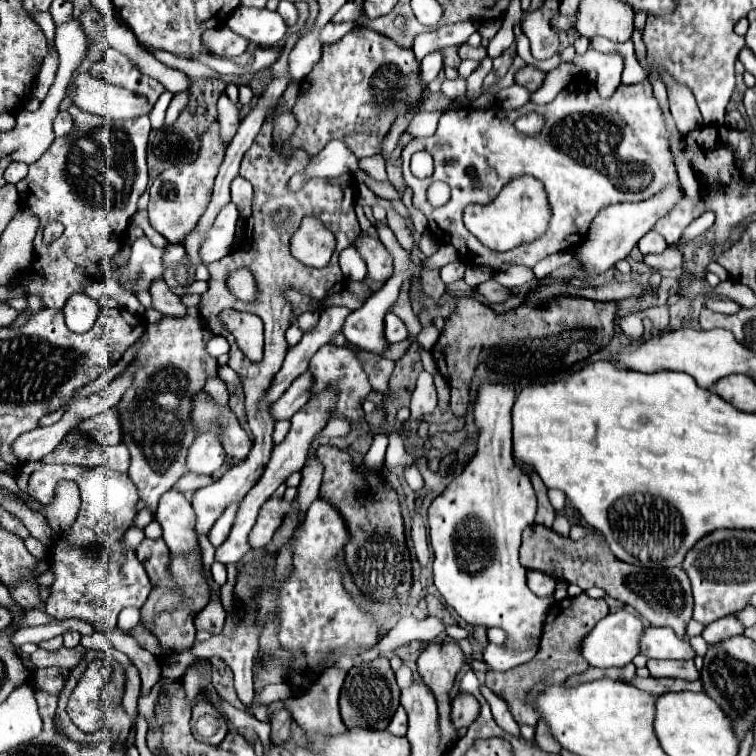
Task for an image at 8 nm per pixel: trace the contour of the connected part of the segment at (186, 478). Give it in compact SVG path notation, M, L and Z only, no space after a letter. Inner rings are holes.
M188 473L183 475L173 486L173 488L179 492L196 491L199 488L211 485L214 479L210 476L197 475Z

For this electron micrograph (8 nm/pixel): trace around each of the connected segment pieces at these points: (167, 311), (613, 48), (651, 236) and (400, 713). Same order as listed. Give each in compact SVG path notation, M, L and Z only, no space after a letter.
M155 280L151 284L151 296L153 296L153 309L159 310L165 316L185 316L187 308L183 306L181 298L177 294L173 294L165 280Z
M593 38L591 40L591 48L595 48L595 50L599 50L599 52L619 52L619 44L615 44L615 42L611 42L611 40L607 40L607 38Z
M647 232L641 240L639 240L639 250L641 250L641 254L649 254L649 252L655 252L655 254L659 254L659 252L663 252L665 248L667 248L667 244L665 244L665 240L657 234L657 232Z
M403 706L397 708L397 712L395 712L395 716L393 716L393 720L391 720L387 730L391 734L395 734L395 736L405 736L407 734L407 712L405 712Z

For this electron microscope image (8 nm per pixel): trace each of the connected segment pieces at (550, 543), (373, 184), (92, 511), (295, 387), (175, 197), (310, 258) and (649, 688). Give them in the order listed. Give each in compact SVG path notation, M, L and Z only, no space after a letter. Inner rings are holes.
M539 524L525 528L519 556L521 556L519 562L527 570L539 570L555 580L577 584L583 590L597 586L605 590L607 596L633 606L651 626L671 626L677 636L687 638L685 628L693 614L693 596L689 578L683 568L659 570L659 568L639 568L633 564L623 564L609 550L609 546L601 542L595 534L589 534L581 540L571 540Z
M357 170L355 172L355 176L357 176L357 180L359 182L363 182L363 184L367 184L379 198L389 198L389 200L401 200L401 196L399 196L399 192L391 186L391 182L379 182L379 180L373 180L371 176L367 176L363 170Z
M27 462L17 478L17 486L25 496L31 496L41 504L51 504L57 480L79 482L81 510L73 522L73 530L63 536L67 546L51 550L49 560L55 580L45 612L55 620L85 620L93 624L95 630L115 628L119 612L127 606L141 608L151 592L151 582L143 564L139 564L133 550L123 546L123 534L133 526L137 516L139 494L127 474L111 468L83 468L45 462Z
M311 372L301 374L289 388L287 392L271 406L271 414L275 416L275 420L285 420L285 418L293 418L295 412L299 412L307 400L311 398Z
M219 122L211 124L201 140L201 152L191 166L177 166L173 170L165 170L159 174L151 186L149 200L149 222L151 226L171 244L179 244L199 222L203 216L213 190L213 180L223 162L225 144L219 140Z
M305 216L299 230L291 236L291 254L309 267L327 266L334 251L335 236L319 218Z
M635 676L631 680L633 686L645 690L645 692L651 692L655 696L661 696L661 694L667 694L667 692L683 692L683 690L693 690L693 692L699 692L703 690L703 682L701 680L695 680L695 682L687 682L687 680L679 680L679 678L639 678Z

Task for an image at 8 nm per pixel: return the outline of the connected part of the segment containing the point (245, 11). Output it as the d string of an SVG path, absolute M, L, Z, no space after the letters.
M235 8L229 16L227 26L241 36L247 36L257 46L275 46L287 34L287 24L277 12L269 12L267 8Z

